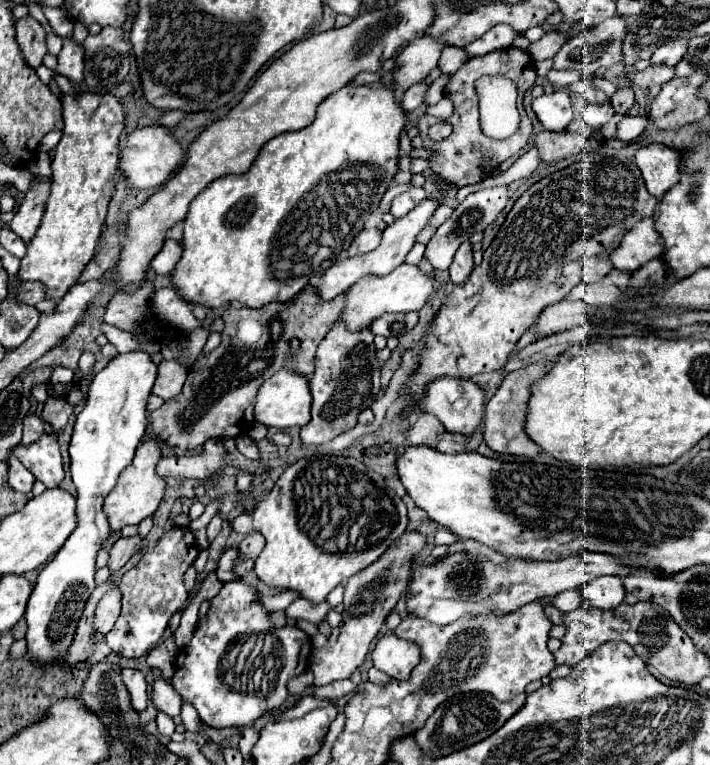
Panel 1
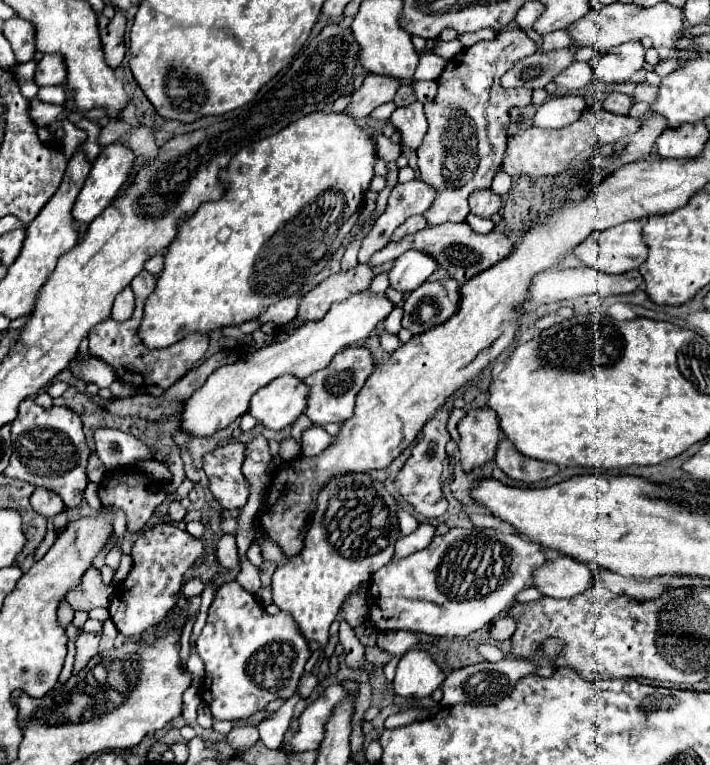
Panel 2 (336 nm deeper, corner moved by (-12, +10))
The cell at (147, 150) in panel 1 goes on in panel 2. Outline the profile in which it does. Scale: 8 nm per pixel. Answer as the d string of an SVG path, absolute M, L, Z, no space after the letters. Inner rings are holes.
M121 142L105 146L101 150L101 154L91 162L91 172L87 176L87 182L81 188L81 192L79 192L79 196L77 196L77 200L73 204L73 210L71 210L73 220L89 224L93 218L97 218L111 204L111 200L115 198L119 188L125 184L125 180L127 180L127 176L131 172L133 162L135 162L135 154L131 152L129 146L125 146Z

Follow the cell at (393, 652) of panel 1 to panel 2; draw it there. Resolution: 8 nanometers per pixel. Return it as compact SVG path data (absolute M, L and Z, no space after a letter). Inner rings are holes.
M409 650L397 664L397 674L393 680L393 690L401 698L427 698L431 696L445 674L423 650Z

